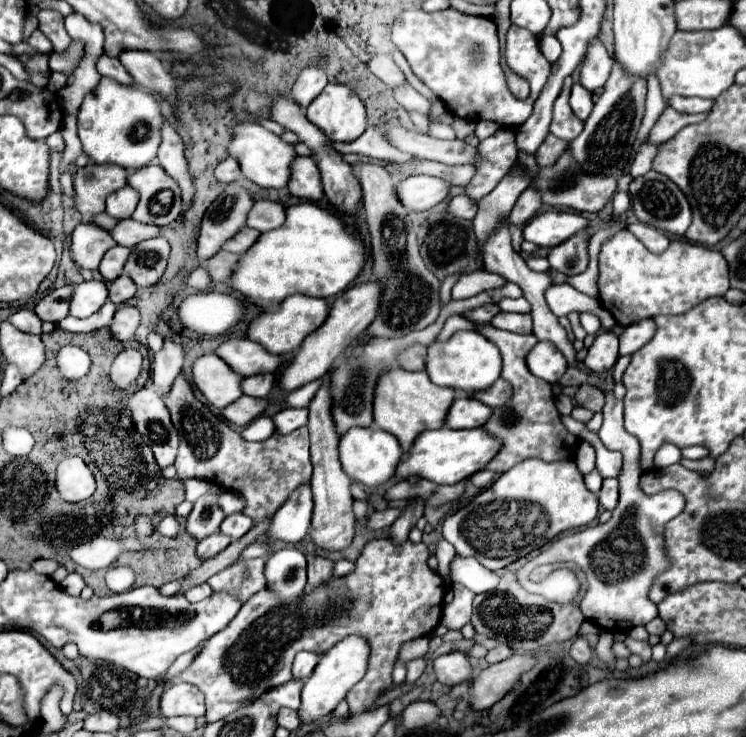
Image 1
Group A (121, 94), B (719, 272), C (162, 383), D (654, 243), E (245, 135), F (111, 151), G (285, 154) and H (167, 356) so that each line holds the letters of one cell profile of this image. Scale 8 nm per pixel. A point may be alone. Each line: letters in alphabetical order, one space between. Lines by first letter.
A F
B
C H
D
E G

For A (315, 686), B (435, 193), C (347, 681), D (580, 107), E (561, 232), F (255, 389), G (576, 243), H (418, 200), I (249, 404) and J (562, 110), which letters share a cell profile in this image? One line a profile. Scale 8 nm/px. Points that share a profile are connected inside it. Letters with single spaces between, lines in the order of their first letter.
A C
B H
D
E
F
G
I
J

